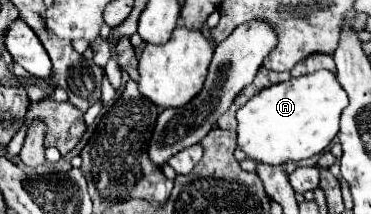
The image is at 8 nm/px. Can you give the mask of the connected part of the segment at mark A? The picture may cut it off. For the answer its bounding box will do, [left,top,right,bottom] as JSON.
[236,69,348,165]

